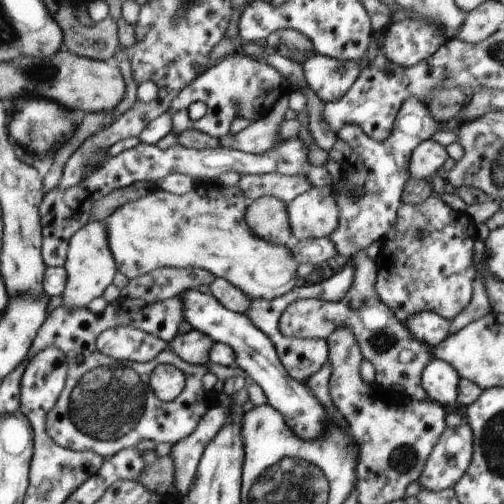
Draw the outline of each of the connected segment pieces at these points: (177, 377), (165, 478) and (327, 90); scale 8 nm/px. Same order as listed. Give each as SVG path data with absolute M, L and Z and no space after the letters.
M163 364L157 366L153 373L149 374L148 385L152 387L153 394L158 399L167 402L179 396L185 386L185 377L177 367Z
M169 455L157 457L151 465L143 466L135 482L166 497L176 497L173 488L173 460Z
M321 54L303 59L301 63L305 84L323 103L343 96L362 71L353 60L341 62Z

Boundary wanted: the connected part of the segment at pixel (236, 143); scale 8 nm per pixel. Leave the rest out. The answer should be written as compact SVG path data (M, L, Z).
M286 90L284 96L272 106L271 112L264 117L256 118L256 121L236 134L228 133L227 136L221 137L218 146L237 149L244 153L263 154L277 144L286 143L280 140L277 130L281 120L284 120L288 93L289 91Z

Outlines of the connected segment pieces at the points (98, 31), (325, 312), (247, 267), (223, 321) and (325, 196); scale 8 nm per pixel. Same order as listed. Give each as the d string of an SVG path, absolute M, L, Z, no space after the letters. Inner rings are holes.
M65 3L59 5L52 15L63 34L63 50L72 51L81 58L110 62L120 47L115 20L108 15L86 27L77 21L72 12L73 7Z
M359 250L355 256L348 259L353 264L352 285L349 286L345 298L339 302L325 302L315 298L299 298L287 305L279 315L277 329L281 335L298 339L326 339L333 333L337 326L347 326L363 360L367 360L374 370L374 384L382 390L387 387L401 386L404 393L413 401L421 402L428 399L428 394L421 388L421 368L429 362L429 350L421 341L416 339L406 330L392 310L385 306L375 293L376 263ZM409 350L413 359L401 364L398 360L399 352Z
M202 181L182 195L171 194L155 188L134 202L123 204L103 220L108 231L108 246L115 259L116 268L128 279L151 273L155 269L193 267L209 271L214 277L232 283L250 298L273 300L288 293L297 280L298 261L293 258L289 245L279 246L257 238L245 222L247 198L237 186L229 189L211 181Z
M189 288L179 296L183 302L183 320L194 332L208 336L213 342L218 341L232 347L236 354L237 367L247 374L249 381L261 387L266 403L284 415L293 434L297 434L297 438L307 440L307 438L321 438L325 434L327 415L320 402L317 402L308 387L293 380L285 372L269 338L251 324L246 314L223 308L209 293L199 293L197 289Z
M325 186L311 187L286 206L293 241L327 238L339 224L337 196Z

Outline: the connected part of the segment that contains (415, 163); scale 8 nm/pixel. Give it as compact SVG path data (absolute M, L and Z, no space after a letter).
M427 139L417 144L409 156L408 172L415 180L430 180L447 160L445 148L437 142Z

